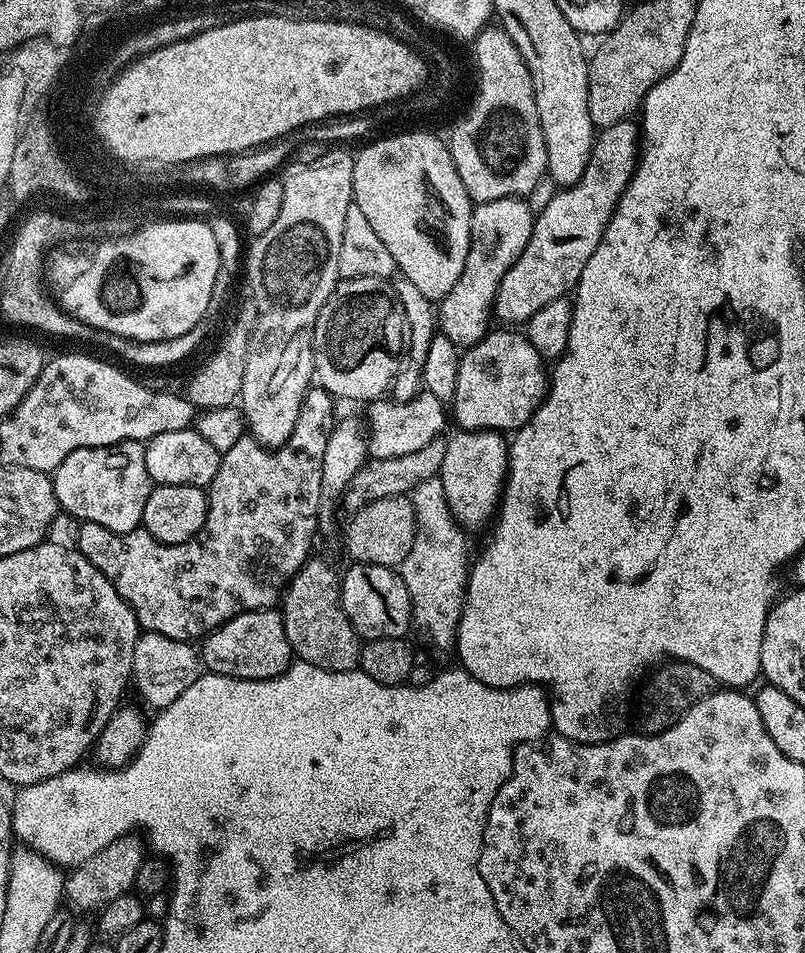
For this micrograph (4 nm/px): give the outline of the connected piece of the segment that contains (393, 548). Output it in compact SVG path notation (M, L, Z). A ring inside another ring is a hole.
M408 496L394 498L378 498L378 502L370 502L347 517L348 525L344 528L344 548L348 551L349 561L357 564L377 564L395 569L410 554L410 546L414 546L416 519L414 506Z

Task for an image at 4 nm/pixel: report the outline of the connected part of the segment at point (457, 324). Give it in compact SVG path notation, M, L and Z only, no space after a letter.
M515 196L514 198L494 198L494 202L476 204L470 218L470 250L466 254L466 266L462 266L462 275L458 282L438 302L438 332L439 335L450 338L457 348L463 350L478 343L490 331L494 320L496 295L502 278L506 278L506 270L518 262L518 254L526 250L526 242L530 242L534 213L528 205L527 199Z

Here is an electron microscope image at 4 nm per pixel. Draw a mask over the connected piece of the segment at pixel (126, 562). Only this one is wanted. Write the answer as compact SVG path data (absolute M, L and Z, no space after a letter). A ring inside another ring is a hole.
M319 386L309 387L308 393L304 395L302 406L298 410L298 422L294 426L294 434L290 434L288 441L281 448L265 448L259 444L251 434L245 434L230 446L220 457L218 474L214 474L212 483L208 485L206 491L208 494L208 513L206 522L202 530L194 537L181 544L163 544L158 542L150 535L143 526L134 529L132 532L111 532L106 530L106 526L97 524L81 523L79 525L80 533L74 541L75 547L80 551L95 568L102 570L105 578L118 590L118 594L128 603L130 610L134 610L134 618L139 622L141 629L154 634L162 634L166 638L175 640L187 640L189 642L199 641L208 635L218 626L222 626L230 618L234 618L243 612L256 612L260 608L272 608L283 597L284 589L298 574L298 570L313 555L312 539L316 536L318 529L318 517L320 515L320 491L322 490L322 454L326 454L326 442L330 438L334 427L332 420L332 404L334 397Z

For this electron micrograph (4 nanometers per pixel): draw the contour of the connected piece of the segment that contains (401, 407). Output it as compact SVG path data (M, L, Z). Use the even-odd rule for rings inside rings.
M421 391L420 395L410 398L410 402L398 402L391 398L381 398L371 401L367 405L368 420L366 419L366 435L368 437L368 454L371 459L381 460L382 458L398 458L402 454L414 454L414 450L422 450L426 442L441 435L445 430L444 416L446 420L446 406L434 394Z

